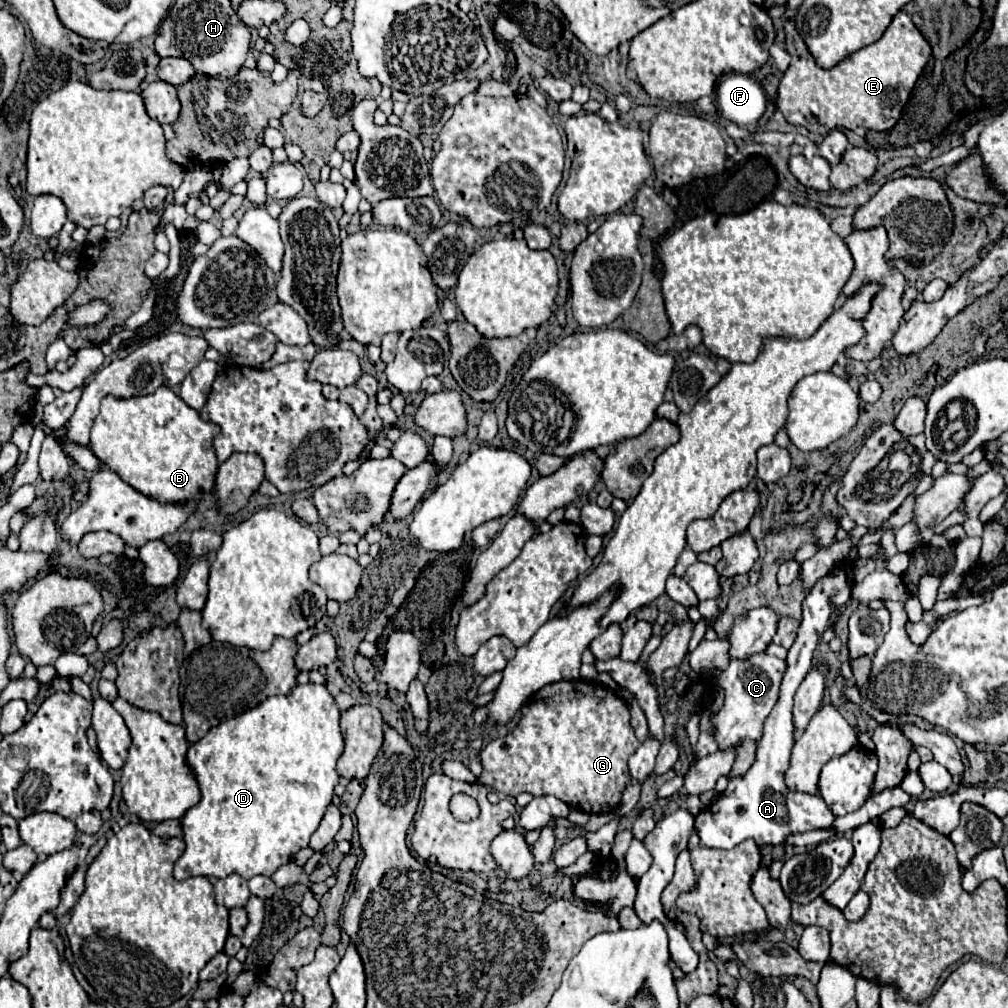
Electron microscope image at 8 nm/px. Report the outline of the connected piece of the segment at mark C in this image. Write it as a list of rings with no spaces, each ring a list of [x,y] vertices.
[[[755,653],[749,659],[733,659],[731,665],[719,675],[719,687],[725,691],[725,703],[715,715],[715,739],[719,749],[729,749],[737,741],[743,745],[737,751],[737,761],[731,769],[731,777],[743,775],[755,761],[755,741],[761,737],[763,723],[777,701],[777,689],[785,673],[785,661],[767,653]]]

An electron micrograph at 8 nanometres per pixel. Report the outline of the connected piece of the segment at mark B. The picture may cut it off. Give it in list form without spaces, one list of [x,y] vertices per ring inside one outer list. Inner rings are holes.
[[[159,387],[153,395],[115,399],[105,397],[101,403],[101,413],[91,427],[91,451],[119,477],[129,483],[139,493],[169,505],[181,505],[191,501],[199,491],[213,493],[217,457],[213,449],[213,437],[219,433],[219,425],[203,421],[195,409],[191,409],[181,397],[177,397],[169,387]]]

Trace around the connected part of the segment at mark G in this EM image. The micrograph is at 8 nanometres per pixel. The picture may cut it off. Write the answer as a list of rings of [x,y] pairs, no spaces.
[[[595,679],[557,681],[545,685],[523,707],[517,725],[501,739],[493,739],[481,751],[483,773],[479,781],[493,787],[497,793],[517,797],[519,793],[555,795],[573,809],[585,813],[611,813],[619,807],[621,795],[631,781],[627,759],[639,747],[631,727],[629,703],[617,693],[607,689]]]

